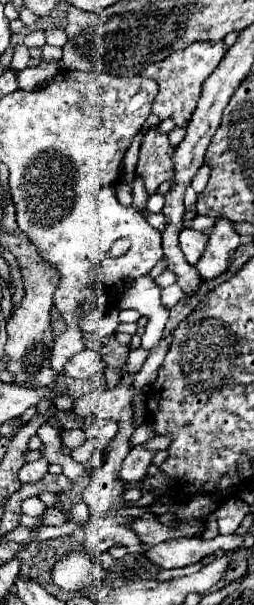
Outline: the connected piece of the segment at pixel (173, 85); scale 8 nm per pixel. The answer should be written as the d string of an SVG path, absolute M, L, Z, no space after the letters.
M196 41L190 47L186 47L182 51L174 51L166 59L148 65L140 75L146 75L160 85L160 91L152 103L152 113L160 121L172 119L176 123L176 127L186 127L194 113L194 105L200 97L200 89L202 89L206 77L210 77L210 73L218 67L218 63L226 55L226 51L228 51L228 47L224 41L218 41L218 43Z

